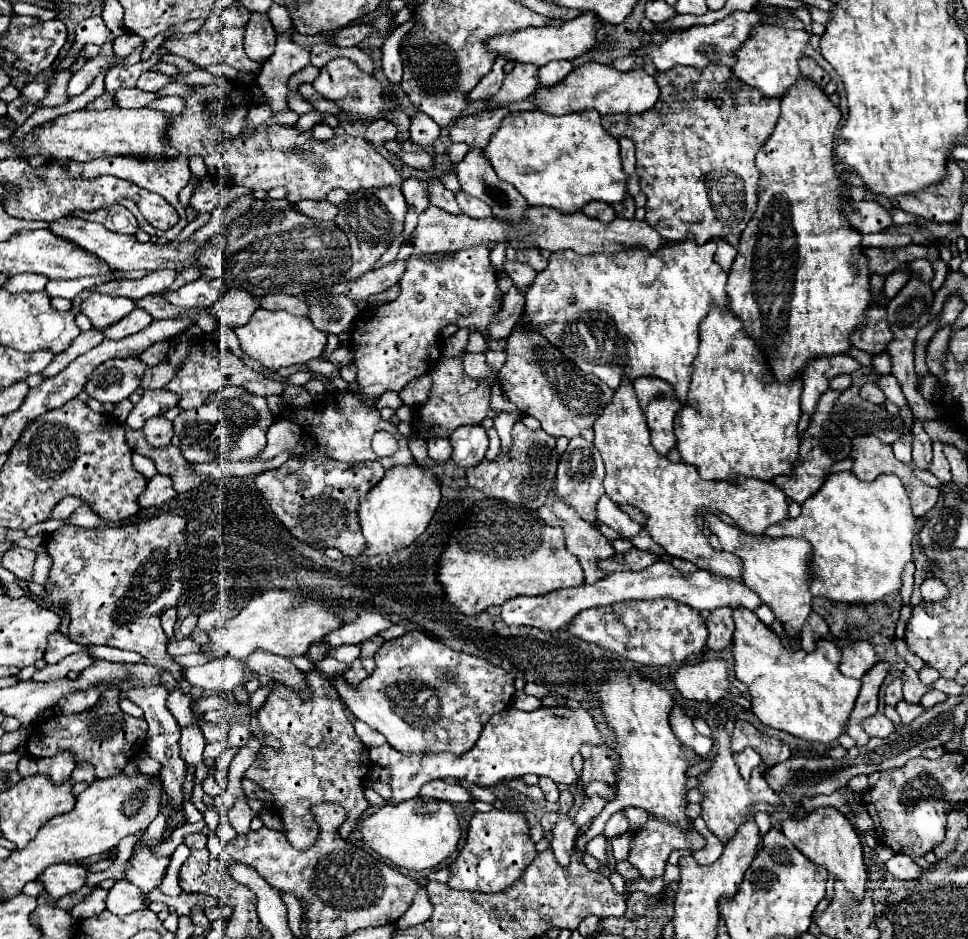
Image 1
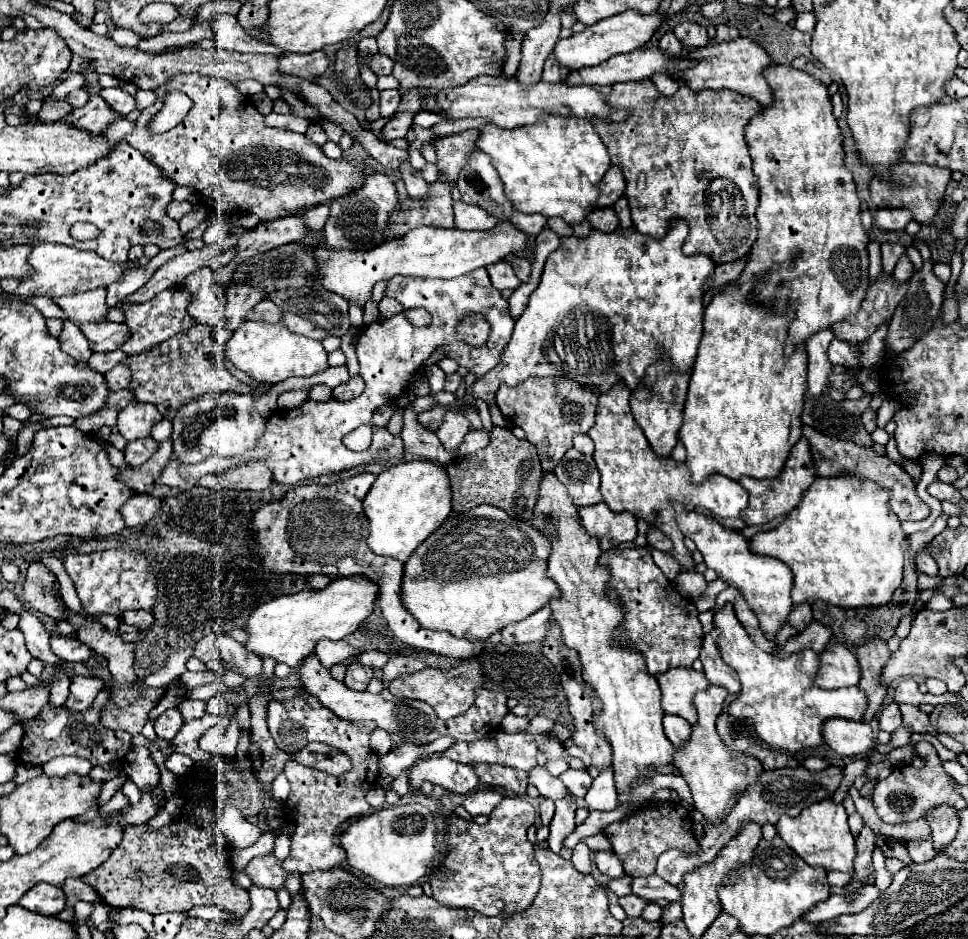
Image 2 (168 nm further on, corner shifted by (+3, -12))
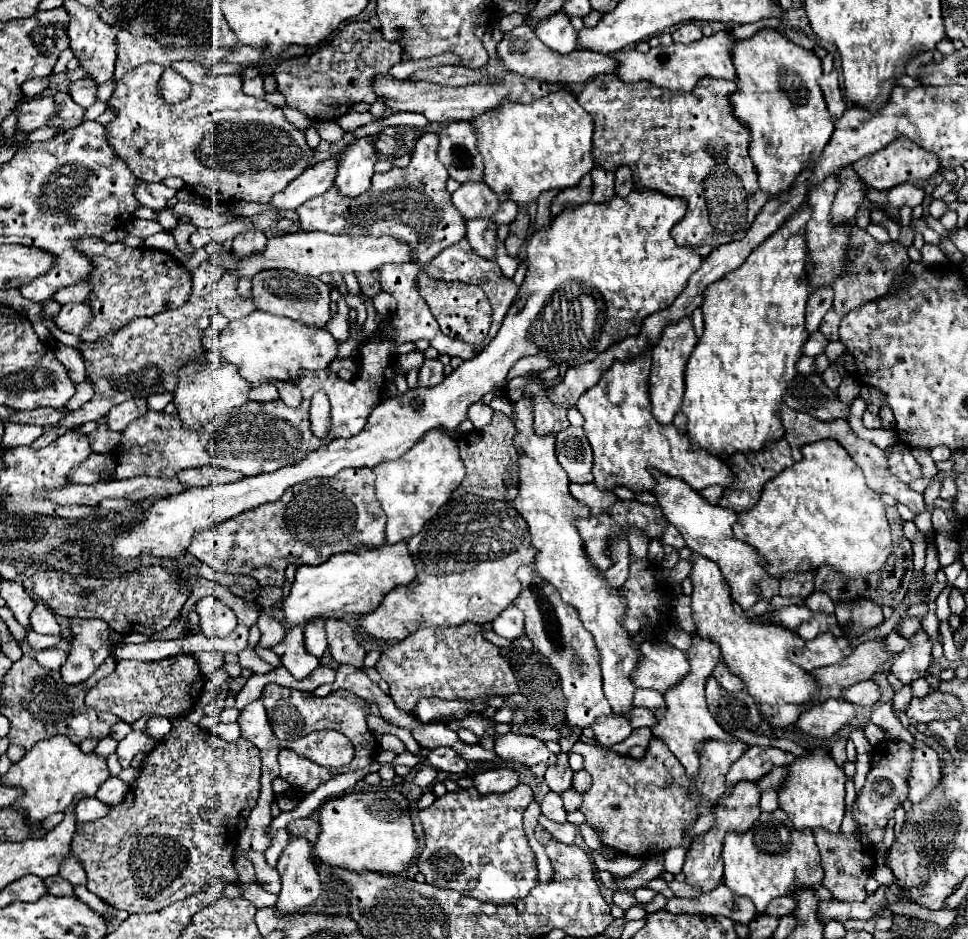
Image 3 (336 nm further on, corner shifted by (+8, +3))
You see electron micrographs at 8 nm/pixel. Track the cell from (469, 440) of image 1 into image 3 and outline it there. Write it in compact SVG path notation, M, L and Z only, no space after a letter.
M473 403L469 407L469 413L467 413L467 419L475 425L475 429L483 429L491 423L491 417L493 417L493 409L489 405L483 405L483 403Z

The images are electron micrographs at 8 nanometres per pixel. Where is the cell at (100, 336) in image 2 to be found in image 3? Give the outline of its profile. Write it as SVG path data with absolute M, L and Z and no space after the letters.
M67 303L67 305L61 307L55 323L65 333L81 335L83 329L89 325L91 317L93 317L93 311L89 309L89 305L83 305L83 303Z

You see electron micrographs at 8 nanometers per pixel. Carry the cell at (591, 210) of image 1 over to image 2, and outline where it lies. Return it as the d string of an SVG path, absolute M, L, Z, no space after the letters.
M612 206L600 208L600 210L592 210L588 214L588 222L592 224L592 228L596 228L600 232L614 232L618 228L618 216L616 216Z

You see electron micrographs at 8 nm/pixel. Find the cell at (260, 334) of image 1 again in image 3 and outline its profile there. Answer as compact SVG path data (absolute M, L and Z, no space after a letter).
M253 311L247 317L231 321L227 329L221 331L217 351L225 361L239 367L241 377L257 387L267 379L291 381L299 375L299 369L325 369L337 357L337 341L327 329L317 329L299 321L275 317L271 313Z

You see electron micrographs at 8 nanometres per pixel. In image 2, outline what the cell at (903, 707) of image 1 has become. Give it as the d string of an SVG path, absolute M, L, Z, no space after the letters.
M900 704L900 712L902 712L902 726L910 726L914 728L914 732L918 734L928 734L928 736L936 736L936 730L932 728L928 714L924 714L920 708L912 708L908 704Z

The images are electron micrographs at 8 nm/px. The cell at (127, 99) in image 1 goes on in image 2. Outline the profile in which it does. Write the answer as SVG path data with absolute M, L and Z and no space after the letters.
M90 96L90 100L82 106L82 108L76 108L72 110L64 122L66 124L72 124L74 128L84 128L86 132L102 132L110 122L114 122L116 118L120 118L116 112L112 112L108 108L108 104L98 96Z

